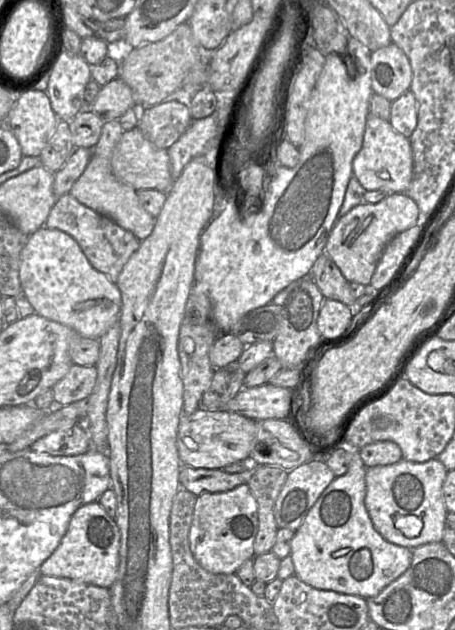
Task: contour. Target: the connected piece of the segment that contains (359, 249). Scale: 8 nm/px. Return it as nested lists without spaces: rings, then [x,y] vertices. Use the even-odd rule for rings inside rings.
[[[406,193],[389,195],[375,204],[362,202],[338,218],[324,252],[330,256],[348,282],[368,285],[387,244],[399,233],[416,225],[418,218],[418,206]]]

